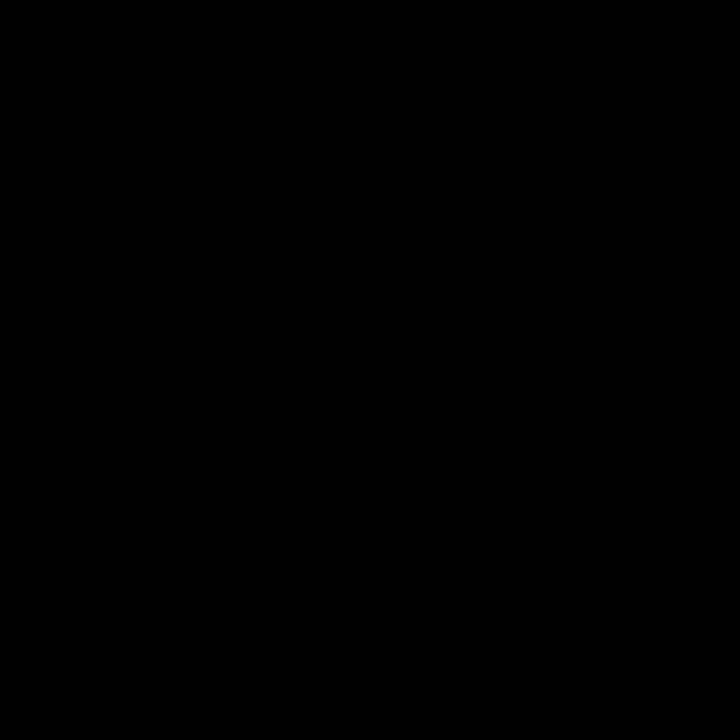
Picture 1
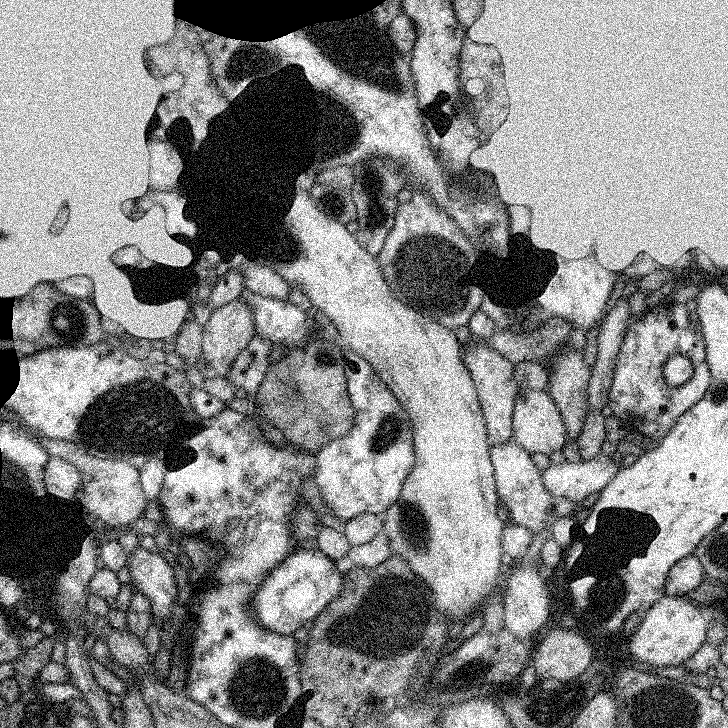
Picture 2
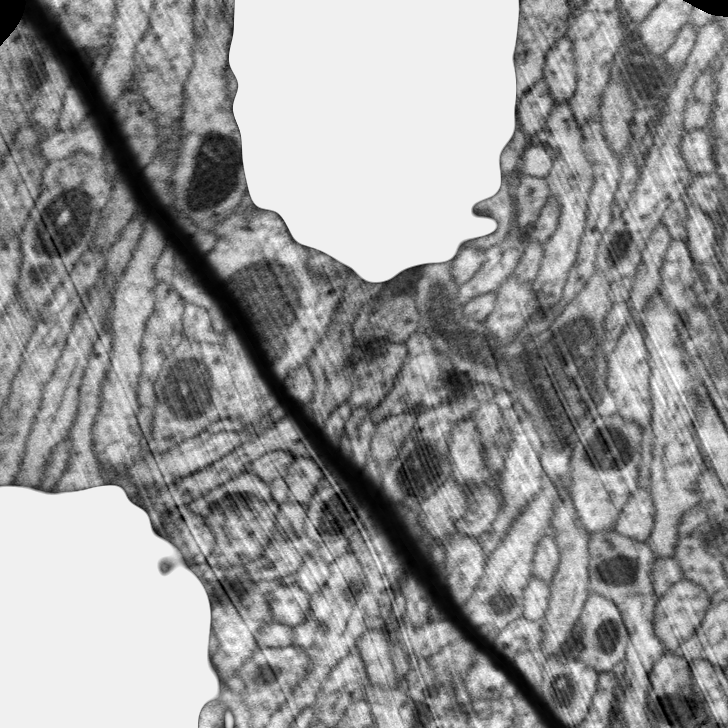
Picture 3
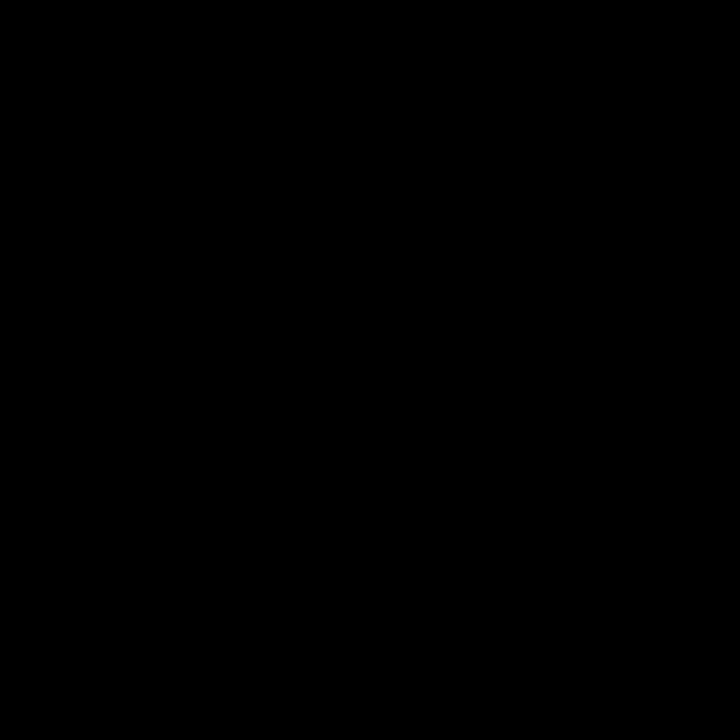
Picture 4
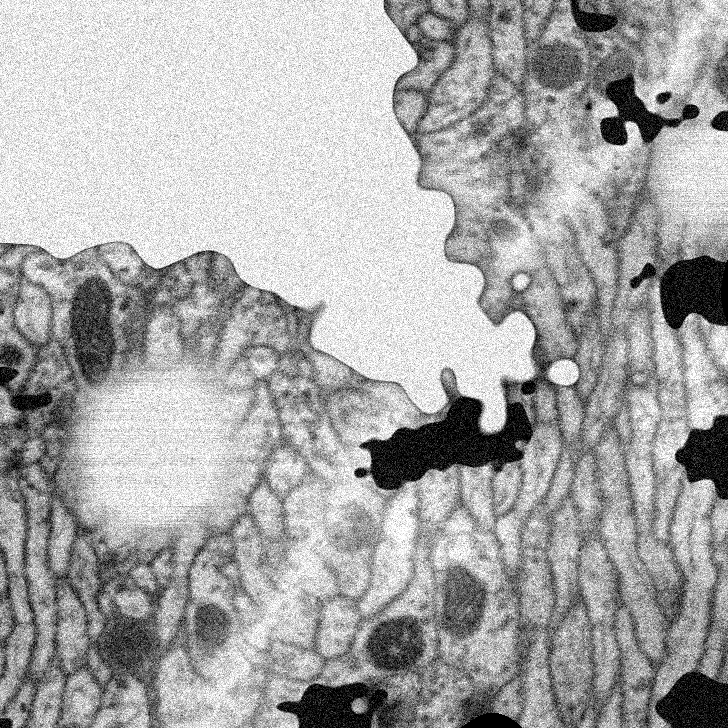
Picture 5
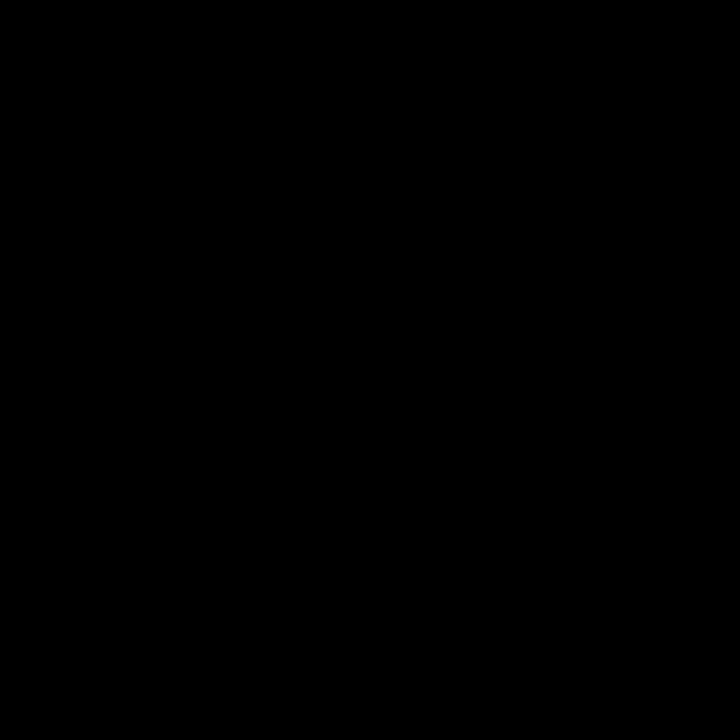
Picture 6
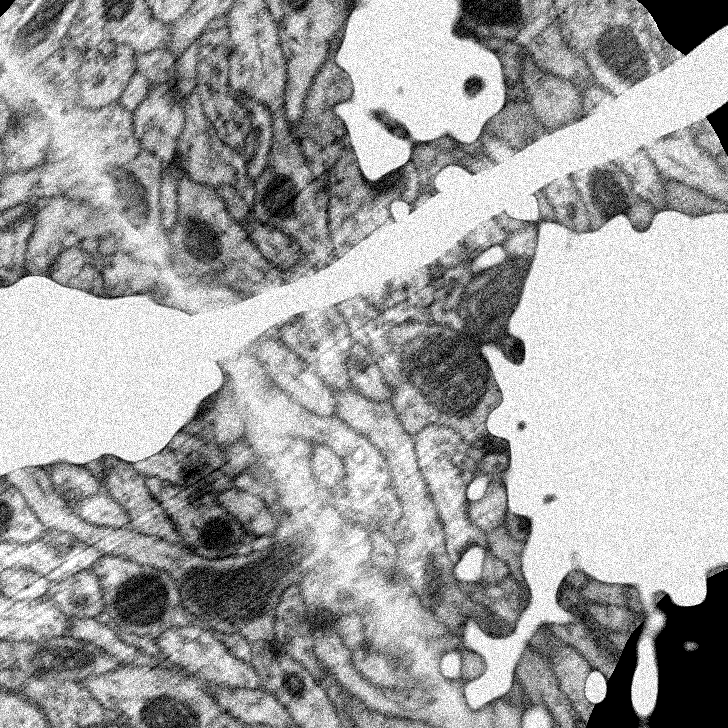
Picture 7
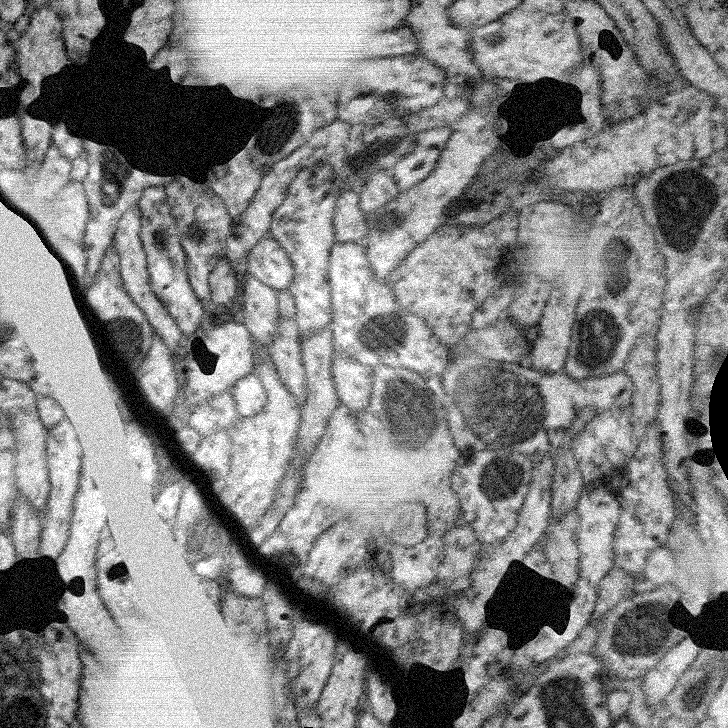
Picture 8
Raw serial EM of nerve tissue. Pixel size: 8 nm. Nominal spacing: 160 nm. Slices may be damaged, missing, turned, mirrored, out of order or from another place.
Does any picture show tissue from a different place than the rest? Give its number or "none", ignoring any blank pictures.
2

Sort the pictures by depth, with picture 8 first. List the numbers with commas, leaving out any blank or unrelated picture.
8, 7, 3, 5

